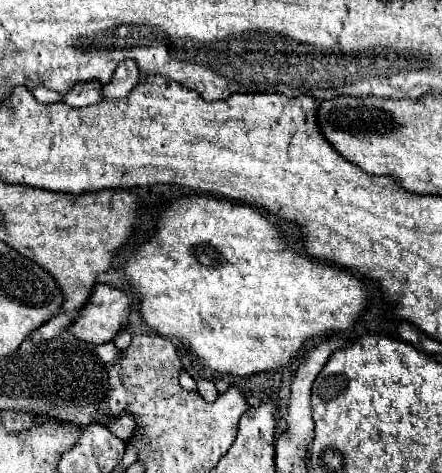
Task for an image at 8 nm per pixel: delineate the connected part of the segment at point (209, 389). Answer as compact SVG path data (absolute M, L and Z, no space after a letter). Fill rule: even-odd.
M199 379L197 381L197 391L201 393L201 397L203 399L207 399L209 403L213 403L215 399L217 399L217 389L215 389L215 383L213 381L209 381L209 379Z

